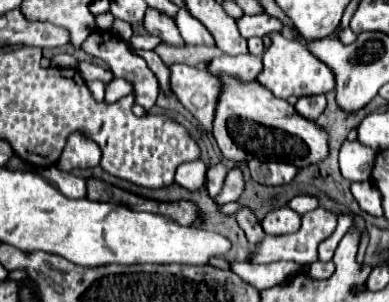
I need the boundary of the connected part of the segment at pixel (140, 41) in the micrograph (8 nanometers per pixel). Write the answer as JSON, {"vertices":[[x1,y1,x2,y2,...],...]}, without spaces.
{"vertices":[[144,34,144,36,132,36,130,38,130,44,138,50,154,50,158,44,162,44,162,40,158,36,150,36,150,34]]}

